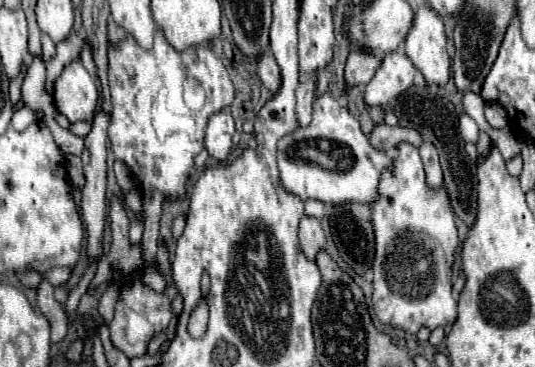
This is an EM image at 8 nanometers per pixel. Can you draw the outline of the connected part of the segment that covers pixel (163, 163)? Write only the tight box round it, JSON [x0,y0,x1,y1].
[109,31,235,201]

